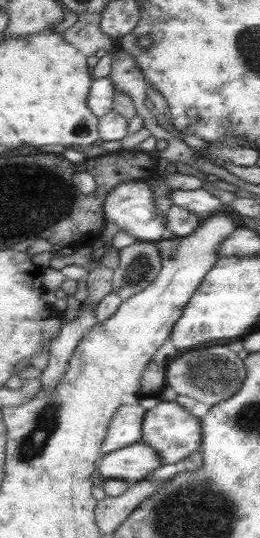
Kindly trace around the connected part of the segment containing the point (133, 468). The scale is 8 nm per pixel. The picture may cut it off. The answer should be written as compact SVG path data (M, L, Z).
M139 441L100 458L97 469L103 481L117 479L129 484L140 482L161 466L157 453Z

